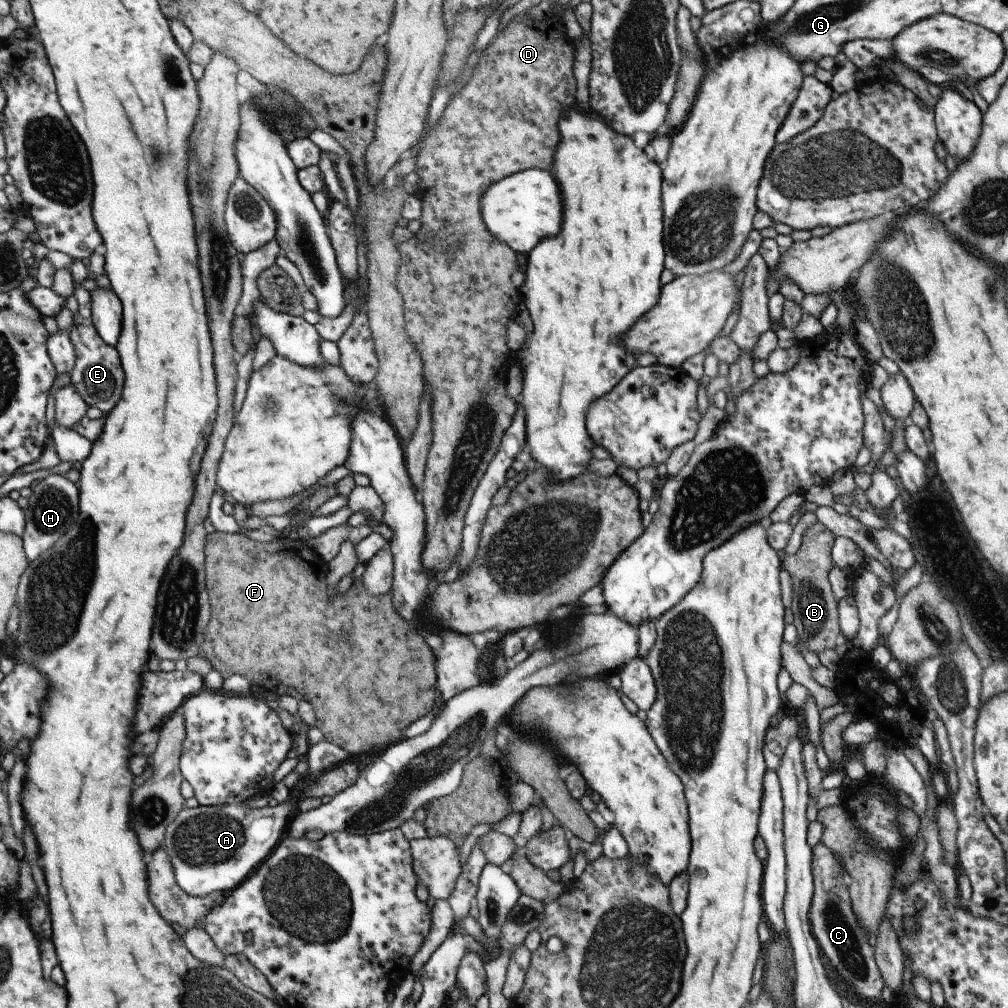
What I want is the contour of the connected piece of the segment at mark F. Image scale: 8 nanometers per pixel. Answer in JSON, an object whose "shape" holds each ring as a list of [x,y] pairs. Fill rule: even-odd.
{"shape":[[[241,531],[241,532],[239,532],[239,533],[223,533],[223,532],[213,532],[213,533],[212,533],[212,534],[206,534],[206,545],[205,545],[205,556],[204,556],[204,586],[205,586],[205,589],[206,589],[206,592],[207,592],[207,594],[208,594],[208,602],[209,602],[209,606],[211,606],[211,610],[210,610],[210,618],[209,618],[209,620],[208,620],[208,622],[209,622],[209,624],[208,624],[208,625],[207,625],[207,626],[206,626],[206,628],[205,628],[205,631],[204,631],[204,632],[203,632],[203,638],[204,638],[204,646],[203,646],[203,648],[202,648],[202,650],[199,650],[199,656],[200,656],[200,657],[201,657],[201,656],[202,656],[202,657],[203,657],[203,658],[205,658],[205,659],[206,659],[206,660],[207,660],[207,661],[210,661],[210,662],[213,662],[213,664],[214,664],[214,668],[215,668],[215,669],[216,669],[216,670],[217,670],[217,671],[218,671],[218,673],[219,673],[219,675],[220,675],[220,677],[221,677],[221,678],[222,678],[222,680],[226,680],[226,679],[227,679],[227,678],[228,678],[228,677],[231,677],[231,676],[232,676],[232,675],[239,675],[239,676],[243,676],[243,677],[244,677],[244,678],[245,678],[245,680],[247,680],[247,683],[248,683],[248,684],[249,684],[249,686],[250,686],[250,687],[251,687],[251,688],[258,688],[258,689],[259,689],[259,688],[264,688],[264,689],[265,689],[265,690],[266,690],[266,691],[270,691],[270,692],[271,692],[271,693],[272,693],[272,694],[274,694],[274,695],[276,695],[276,698],[277,698],[277,699],[278,699],[278,697],[280,697],[280,696],[282,696],[282,695],[283,695],[283,694],[277,694],[277,690],[279,690],[279,686],[283,686],[283,688],[285,688],[285,692],[283,692],[283,693],[285,693],[285,694],[286,694],[286,689],[288,689],[288,688],[292,688],[292,689],[294,689],[294,690],[296,690],[296,691],[298,691],[298,692],[301,692],[301,694],[303,694],[303,698],[304,698],[304,700],[305,700],[305,701],[307,701],[307,702],[308,702],[308,703],[310,703],[310,704],[311,704],[311,705],[312,705],[312,706],[313,706],[313,712],[314,712],[314,713],[315,713],[315,724],[313,724],[313,727],[316,727],[316,728],[317,728],[317,729],[319,729],[319,730],[320,730],[320,731],[321,731],[321,734],[323,734],[323,739],[324,739],[324,740],[327,740],[327,741],[328,741],[328,742],[331,742],[331,743],[332,743],[332,744],[335,744],[335,745],[336,745],[336,746],[337,746],[337,747],[338,747],[338,748],[341,748],[341,750],[343,750],[343,751],[344,751],[344,752],[347,752],[347,755],[349,755],[349,754],[351,754],[351,756],[353,756],[353,754],[367,754],[367,755],[368,755],[368,754],[370,754],[370,755],[371,755],[371,752],[373,752],[373,750],[375,750],[375,748],[380,748],[380,749],[381,749],[381,750],[385,750],[385,749],[386,749],[386,748],[387,748],[387,747],[389,747],[389,746],[390,746],[390,745],[393,745],[393,744],[394,744],[394,743],[397,743],[397,742],[398,742],[398,741],[399,741],[399,740],[400,740],[400,739],[401,739],[401,736],[402,736],[402,735],[403,735],[403,731],[404,731],[404,730],[405,730],[405,729],[406,729],[406,728],[407,728],[407,726],[409,726],[409,725],[410,725],[410,724],[411,724],[411,723],[412,723],[412,722],[415,722],[415,720],[417,720],[417,719],[419,719],[419,718],[421,718],[421,717],[422,717],[422,716],[425,716],[425,715],[426,715],[426,714],[429,714],[429,712],[431,712],[431,708],[433,708],[433,705],[434,705],[434,703],[433,703],[433,702],[435,702],[435,690],[436,690],[436,687],[435,687],[435,684],[436,684],[436,675],[435,675],[435,658],[434,658],[434,656],[433,656],[433,654],[432,654],[432,650],[431,650],[431,648],[427,648],[427,644],[425,644],[425,640],[423,640],[423,638],[421,638],[421,636],[419,636],[419,634],[417,634],[417,632],[415,632],[415,627],[414,627],[414,624],[413,624],[413,623],[411,623],[411,622],[408,622],[408,621],[404,621],[404,620],[403,620],[403,619],[401,619],[401,618],[400,618],[400,617],[399,617],[399,616],[398,616],[398,615],[397,615],[397,614],[396,614],[396,612],[395,612],[395,610],[393,610],[393,606],[391,606],[391,598],[390,598],[390,592],[388,592],[388,593],[386,593],[386,594],[381,594],[381,596],[369,596],[369,594],[367,594],[367,592],[365,592],[365,590],[363,590],[363,586],[361,586],[361,582],[359,582],[359,578],[357,578],[357,579],[354,579],[354,580],[353,580],[353,582],[352,582],[352,584],[351,584],[351,586],[349,586],[349,589],[348,589],[348,590],[347,590],[347,592],[345,592],[345,594],[343,594],[343,595],[341,595],[341,594],[336,594],[336,592],[334,592],[334,594],[331,594],[331,598],[329,598],[329,594],[327,594],[327,584],[326,584],[326,582],[325,582],[325,577],[326,577],[326,568],[327,568],[327,567],[326,567],[326,563],[325,563],[325,562],[323,562],[323,560],[322,560],[322,559],[321,559],[321,558],[320,558],[320,557],[319,557],[319,556],[318,556],[318,555],[317,555],[317,554],[316,554],[316,553],[315,553],[315,552],[314,552],[314,551],[313,551],[313,550],[311,550],[311,548],[310,548],[310,547],[309,547],[309,546],[308,546],[308,545],[307,545],[307,544],[306,544],[306,543],[304,543],[304,542],[301,542],[301,541],[300,541],[300,540],[293,540],[293,539],[290,539],[290,538],[289,538],[289,537],[283,537],[283,536],[280,536],[280,537],[279,537],[279,538],[278,538],[278,539],[273,539],[273,540],[272,540],[272,541],[271,541],[271,542],[255,542],[255,540],[251,540],[251,539],[250,539],[250,538],[247,538],[247,536],[245,536],[245,534],[244,534],[244,532],[243,532],[243,531]],[[275,618],[281,618],[281,622],[285,622],[285,626],[283,626],[283,628],[279,628],[279,626],[277,626],[277,620],[275,620]]]}

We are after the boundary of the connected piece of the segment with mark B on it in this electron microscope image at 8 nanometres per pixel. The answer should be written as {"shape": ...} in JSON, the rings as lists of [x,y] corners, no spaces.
{"shape":[[[813,522],[803,534],[801,544],[792,555],[781,555],[781,568],[785,570],[791,578],[791,612],[793,614],[792,625],[797,630],[797,640],[803,646],[797,646],[797,652],[801,648],[811,650],[819,654],[822,650],[833,649],[840,642],[837,600],[831,593],[827,576],[833,566],[831,559],[831,546],[835,540],[834,535],[825,529],[823,524]]]}

